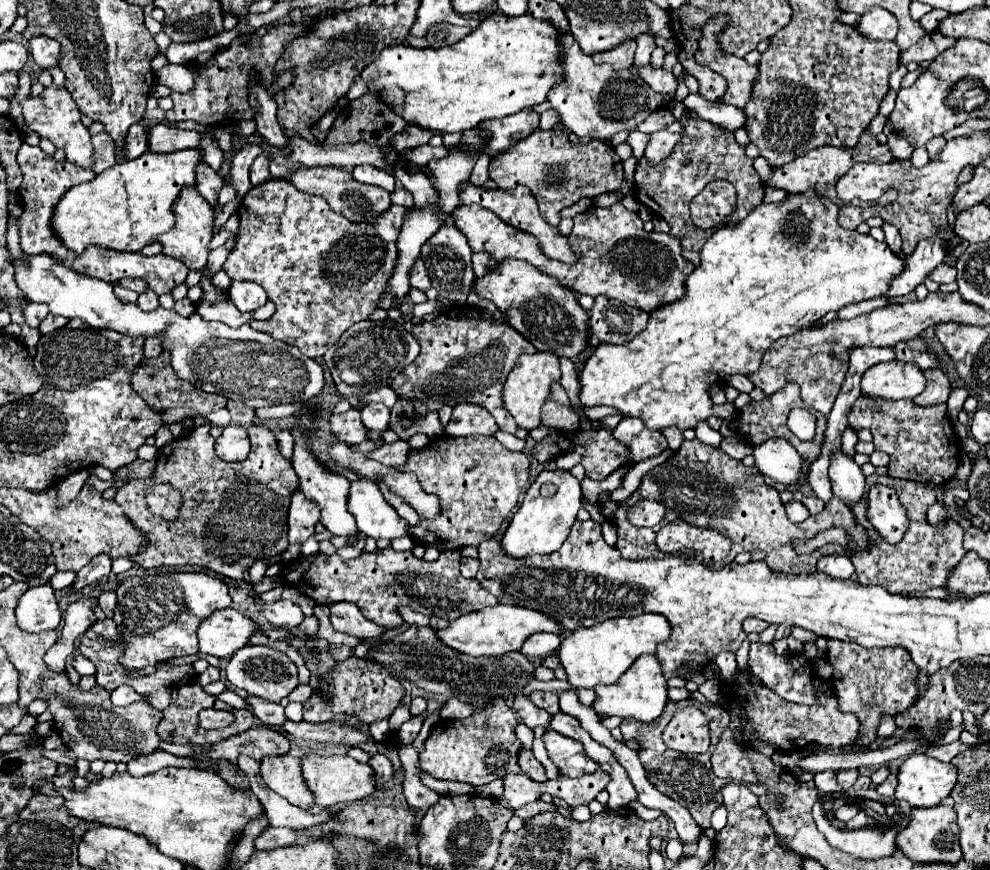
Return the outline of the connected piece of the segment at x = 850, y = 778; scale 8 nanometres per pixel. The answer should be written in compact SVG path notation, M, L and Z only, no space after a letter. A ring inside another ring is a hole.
M838 770L836 776L838 776L838 784L842 788L850 788L856 782L856 778L860 776L860 772L858 770Z

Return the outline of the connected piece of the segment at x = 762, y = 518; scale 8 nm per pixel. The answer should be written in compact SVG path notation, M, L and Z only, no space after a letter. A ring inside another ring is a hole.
M698 438L684 440L678 452L674 452L662 466L650 470L642 478L638 496L666 504L666 516L654 528L634 528L634 524L630 524L627 518L629 507L624 507L624 503L620 503L616 512L616 528L618 528L616 548L628 560L656 558L656 532L668 522L676 520L684 520L688 524L696 524L698 528L716 530L728 536L732 540L732 550L728 558L734 558L738 552L766 550L768 568L784 574L812 574L822 556L830 554L850 556L850 552L858 552L858 548L866 548L866 544L870 544L866 528L856 524L854 514L838 498L832 498L820 514L808 516L806 522L802 524L790 522L784 512L784 504L780 500L778 490L770 488L764 482L764 476L758 472L756 466L748 468L738 460L732 460L720 448L708 446ZM832 526L846 528L846 532L852 536L850 546L842 548L840 544L826 544L806 556L798 556L798 552L794 552L792 544L794 540L810 540L810 536L816 536L818 532L824 532L826 528Z

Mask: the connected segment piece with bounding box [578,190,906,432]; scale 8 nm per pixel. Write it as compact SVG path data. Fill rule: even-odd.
M804 192L804 194L788 194L782 202L778 204L766 204L762 202L758 208L752 210L752 214L748 214L740 224L736 226L724 226L720 230L716 230L708 242L702 248L700 254L700 266L694 268L694 272L688 276L688 280L684 282L684 296L658 306L656 310L650 312L648 318L648 326L644 332L640 332L638 336L634 336L634 340L628 340L626 344L598 344L592 350L592 356L582 364L582 368L578 370L578 384L580 384L580 402L584 408L590 406L610 406L616 408L618 414L622 416L636 416L640 418L646 428L650 430L666 430L670 426L676 426L680 430L688 430L688 428L696 428L698 422L708 420L710 416L717 416L724 419L729 418L735 412L733 403L727 402L723 405L712 404L710 400L710 386L714 382L726 382L728 376L734 374L752 374L760 368L762 356L766 354L766 350L770 348L770 344L782 336L792 336L794 332L800 332L802 328L810 328L816 320L820 320L824 314L828 314L830 310L840 310L846 304L852 302L862 302L862 300L870 300L870 298L878 298L882 296L882 292L886 292L886 284L890 284L890 280L894 280L894 276L898 276L898 272L902 272L902 268L906 268L906 258L894 254L886 242L876 242L870 234L860 234L856 230L846 230L838 224L838 206L832 204L828 198L820 196L818 192ZM800 232L800 244L796 240L792 240L792 234Z

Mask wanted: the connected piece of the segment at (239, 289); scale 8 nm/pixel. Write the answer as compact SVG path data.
M234 280L230 284L230 300L236 304L236 308L240 312L250 312L250 310L256 310L260 306L266 304L268 296L266 292L258 286L258 284L252 284L252 282L240 282L240 280Z

